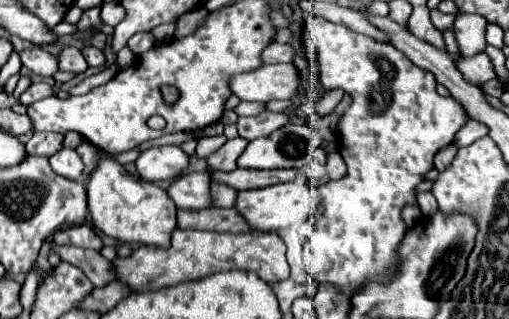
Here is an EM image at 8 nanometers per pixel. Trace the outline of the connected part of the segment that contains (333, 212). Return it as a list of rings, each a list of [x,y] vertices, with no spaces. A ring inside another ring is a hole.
[[[320,17],[308,19],[306,21],[306,29],[316,39],[314,41],[314,49],[312,49],[312,59],[314,59],[316,71],[320,75],[322,89],[328,91],[328,89],[342,87],[344,91],[348,91],[352,95],[352,105],[348,107],[348,111],[342,115],[342,119],[338,123],[338,131],[340,131],[340,139],[342,139],[340,153],[342,153],[342,157],[344,157],[344,161],[348,165],[348,173],[346,173],[346,177],[342,177],[338,181],[328,181],[328,183],[324,183],[324,185],[318,187],[318,193],[322,197],[322,205],[300,227],[300,237],[302,237],[302,245],[304,245],[304,265],[306,265],[306,271],[310,273],[310,277],[314,281],[318,281],[318,283],[330,283],[330,285],[338,287],[342,293],[346,293],[348,297],[352,297],[366,283],[390,283],[390,281],[394,281],[398,277],[398,273],[400,273],[400,253],[398,253],[398,247],[402,243],[402,237],[408,233],[408,225],[402,221],[402,209],[406,205],[416,205],[418,203],[416,201],[416,187],[418,187],[418,183],[422,183],[424,175],[434,169],[434,163],[432,163],[434,155],[442,147],[446,147],[446,145],[450,145],[454,141],[454,135],[466,123],[466,117],[464,117],[464,109],[460,107],[460,103],[454,97],[440,97],[436,93],[436,77],[430,71],[424,71],[422,67],[410,63],[404,53],[398,53],[398,49],[394,49],[394,45],[378,43],[378,41],[366,37],[366,35],[352,33],[344,25],[332,25],[330,21],[320,19]]]

